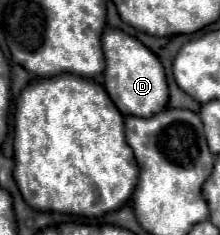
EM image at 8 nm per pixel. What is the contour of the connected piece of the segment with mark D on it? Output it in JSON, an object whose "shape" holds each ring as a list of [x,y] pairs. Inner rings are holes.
{"shape":[[[107,29],[101,39],[101,47],[105,53],[105,89],[109,79],[109,97],[117,105],[117,109],[123,115],[137,115],[137,117],[151,117],[153,113],[159,113],[167,107],[169,89],[167,79],[161,61],[155,57],[151,49],[147,49],[143,43],[139,43],[135,37],[119,31],[119,29]]]}

